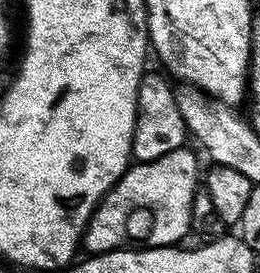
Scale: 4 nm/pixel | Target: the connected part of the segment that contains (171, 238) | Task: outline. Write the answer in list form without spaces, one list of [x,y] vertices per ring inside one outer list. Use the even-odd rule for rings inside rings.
[[[183,148],[160,156],[160,160],[131,165],[117,184],[102,198],[94,210],[82,246],[87,255],[103,254],[123,249],[134,234],[133,245],[138,248],[172,246],[191,233],[194,221],[194,196],[200,189],[198,158]]]

